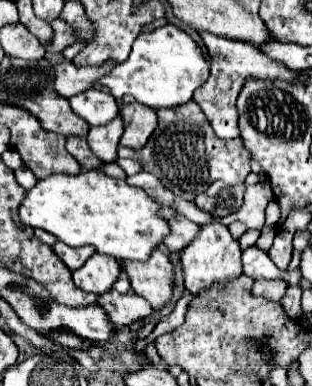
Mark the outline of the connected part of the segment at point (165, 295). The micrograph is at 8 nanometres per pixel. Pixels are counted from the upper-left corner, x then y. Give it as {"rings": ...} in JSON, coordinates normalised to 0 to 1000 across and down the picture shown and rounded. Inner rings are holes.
{"rings":[[[513,648],[487,653],[474,679],[385,679],[410,710],[429,762],[449,762],[487,798],[513,798],[545,782],[551,767],[551,684]]]}

